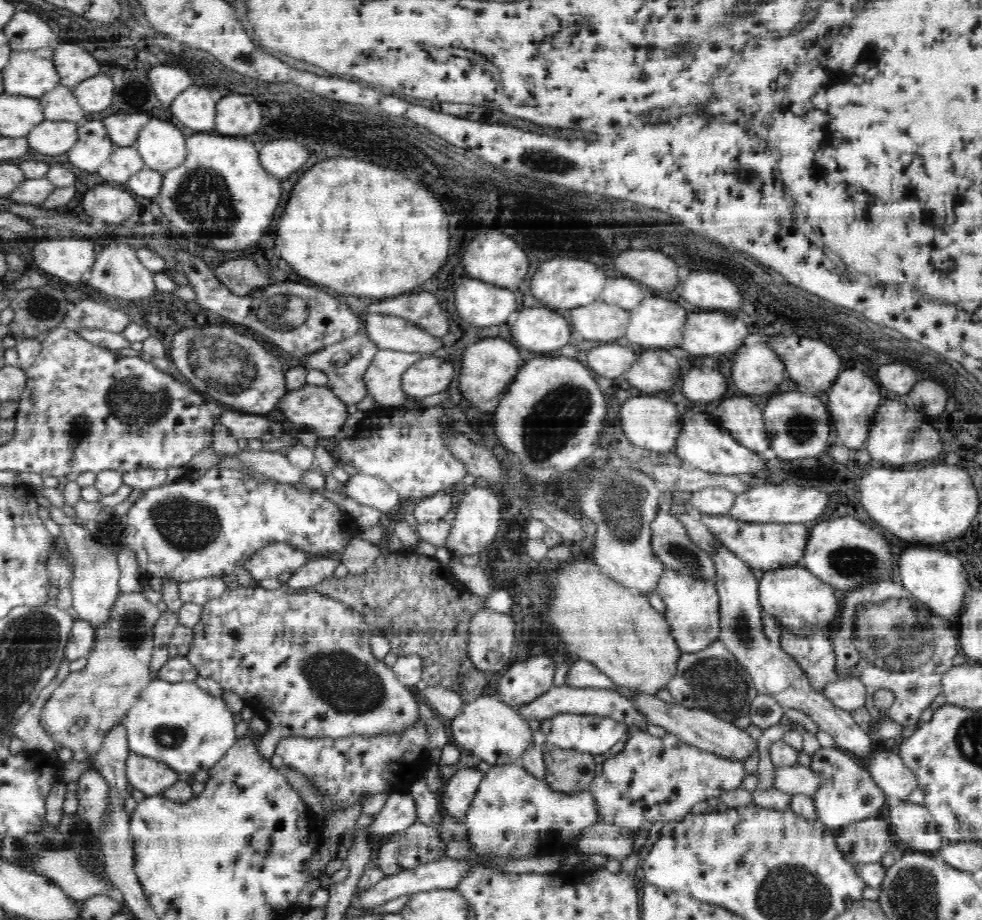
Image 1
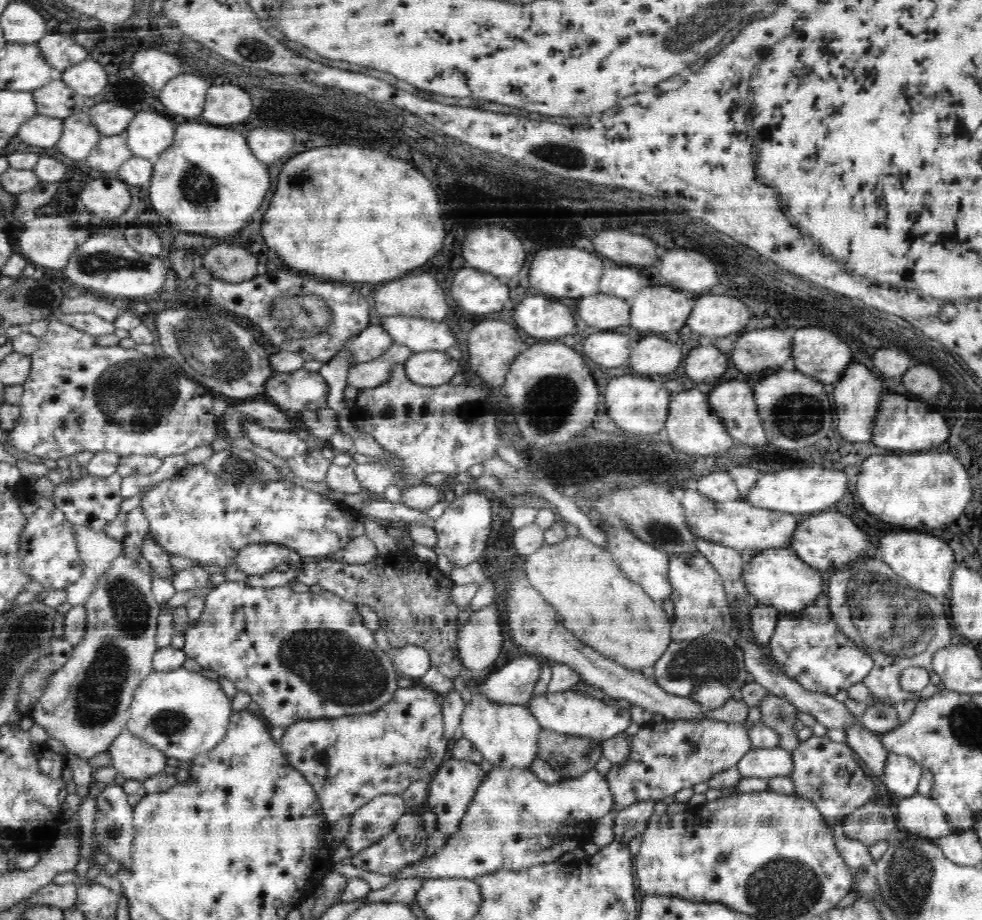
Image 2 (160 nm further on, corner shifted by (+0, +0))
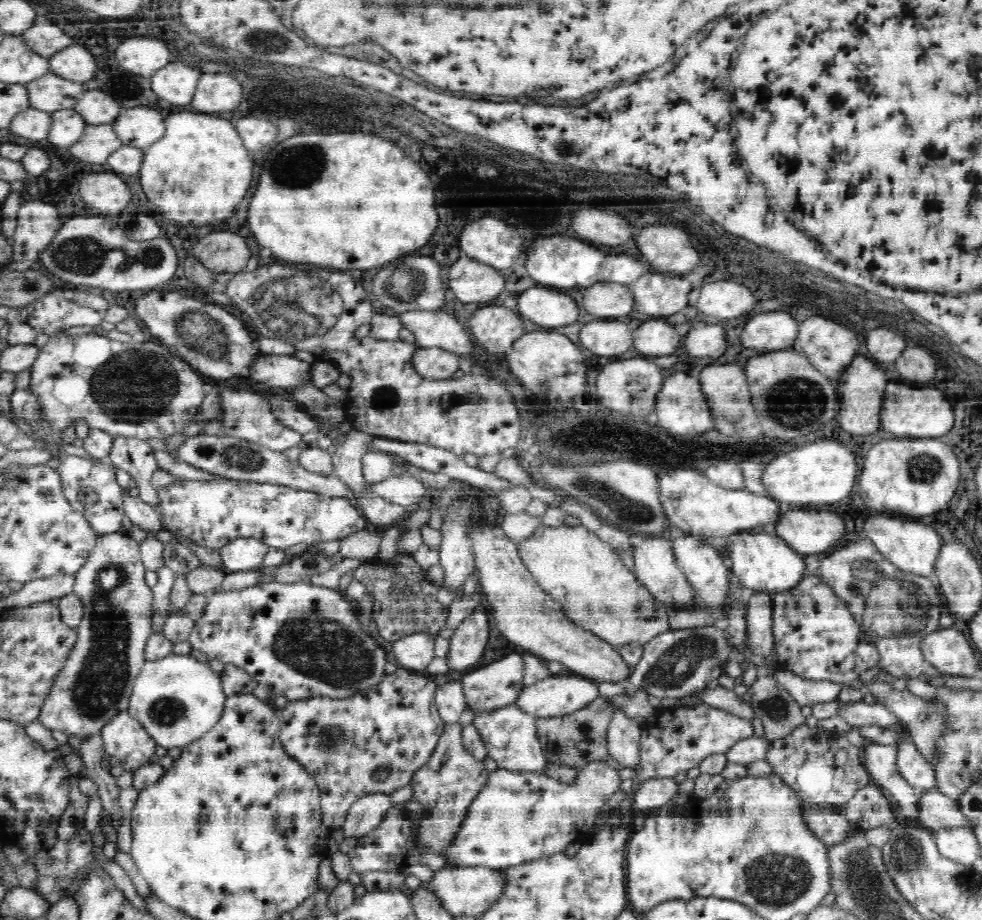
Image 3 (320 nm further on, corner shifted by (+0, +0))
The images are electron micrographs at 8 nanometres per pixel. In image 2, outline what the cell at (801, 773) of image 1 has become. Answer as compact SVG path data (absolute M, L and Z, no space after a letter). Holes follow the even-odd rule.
M751 747L748 754L739 762L736 769L744 778L764 778L766 780L780 776L792 776L792 754L789 750L776 747L772 749L756 749Z

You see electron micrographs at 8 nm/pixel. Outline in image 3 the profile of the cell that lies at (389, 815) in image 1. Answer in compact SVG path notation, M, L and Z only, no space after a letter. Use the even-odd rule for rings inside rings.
M374 793L359 798L348 809L346 821L341 827L345 837L370 836L380 826L380 822L384 820L387 812L395 807L396 805L390 801L390 797L386 793Z

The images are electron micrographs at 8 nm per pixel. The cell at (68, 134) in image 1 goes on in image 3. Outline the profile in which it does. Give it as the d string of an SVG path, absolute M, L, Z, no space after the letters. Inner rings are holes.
M28 107L12 118L9 130L22 139L40 141L47 138L51 124L52 119L49 112Z

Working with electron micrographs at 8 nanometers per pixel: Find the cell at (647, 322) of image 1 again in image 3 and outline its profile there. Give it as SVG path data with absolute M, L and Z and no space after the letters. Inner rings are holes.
M648 270L629 285L634 295L634 310L654 318L668 318L680 312L688 304L692 284L686 278L670 277Z

